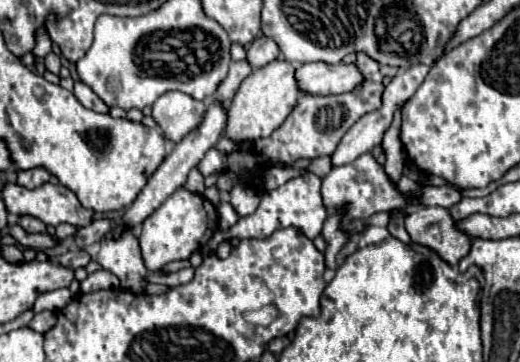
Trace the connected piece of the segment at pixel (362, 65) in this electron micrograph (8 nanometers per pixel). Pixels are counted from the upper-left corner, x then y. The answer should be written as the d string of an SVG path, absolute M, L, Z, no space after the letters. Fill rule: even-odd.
M357 54L357 68L363 74L363 78L379 78L379 62L373 58L367 58L367 54Z

